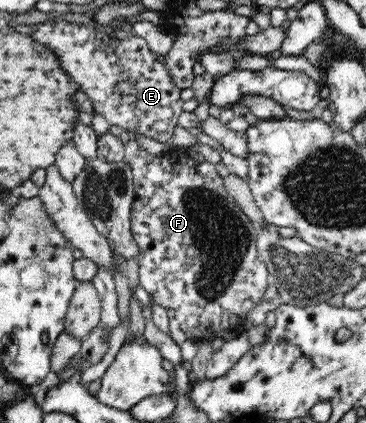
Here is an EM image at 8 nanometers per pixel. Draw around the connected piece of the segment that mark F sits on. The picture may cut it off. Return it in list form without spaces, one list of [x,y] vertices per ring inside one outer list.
[[[133,138],[125,144],[123,161],[130,165],[135,194],[130,204],[130,233],[140,250],[135,257],[140,265],[139,284],[166,309],[172,341],[181,345],[184,340],[205,339],[214,328],[226,330],[244,322],[246,314],[262,300],[269,273],[255,246],[258,229],[229,195],[215,164],[196,160],[187,150],[175,147],[154,155]]]

